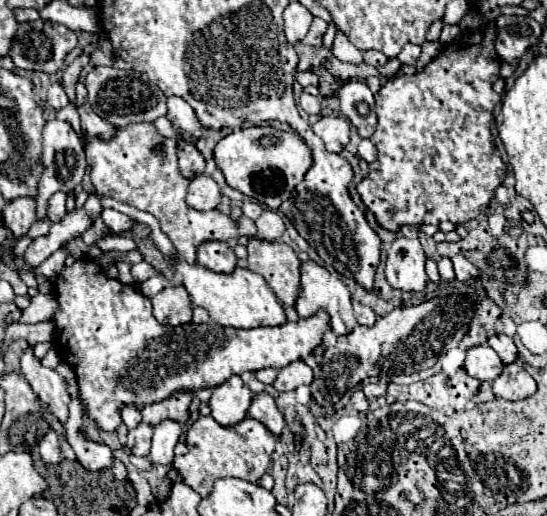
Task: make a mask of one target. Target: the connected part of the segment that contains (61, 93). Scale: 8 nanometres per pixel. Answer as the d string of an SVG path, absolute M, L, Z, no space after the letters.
M52 83L52 87L48 89L48 105L52 105L54 109L64 109L68 105L68 97L66 91L60 83Z

